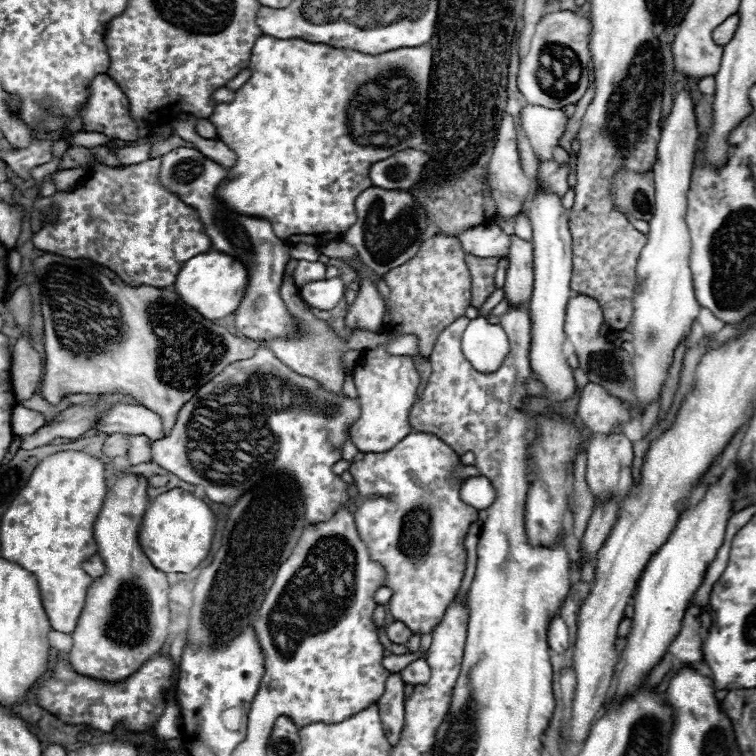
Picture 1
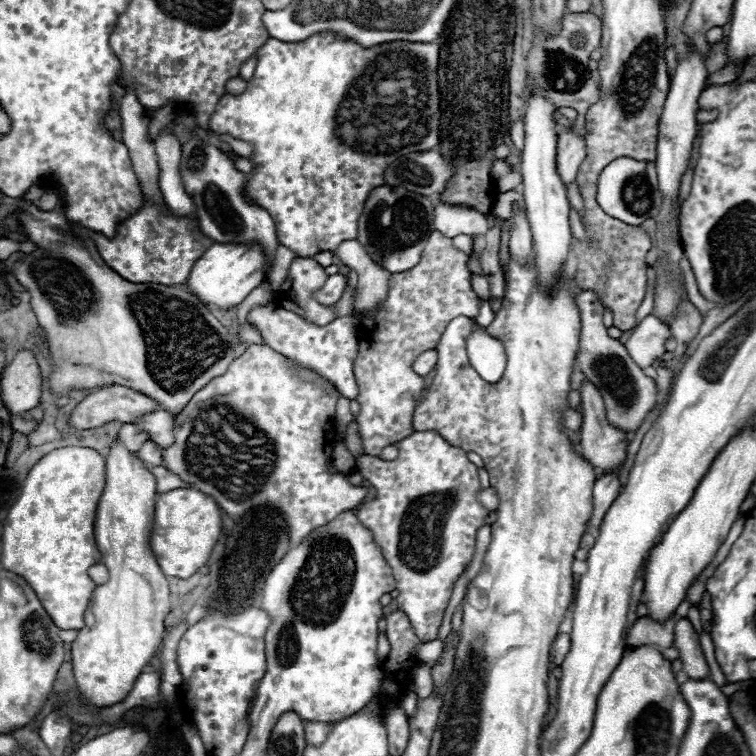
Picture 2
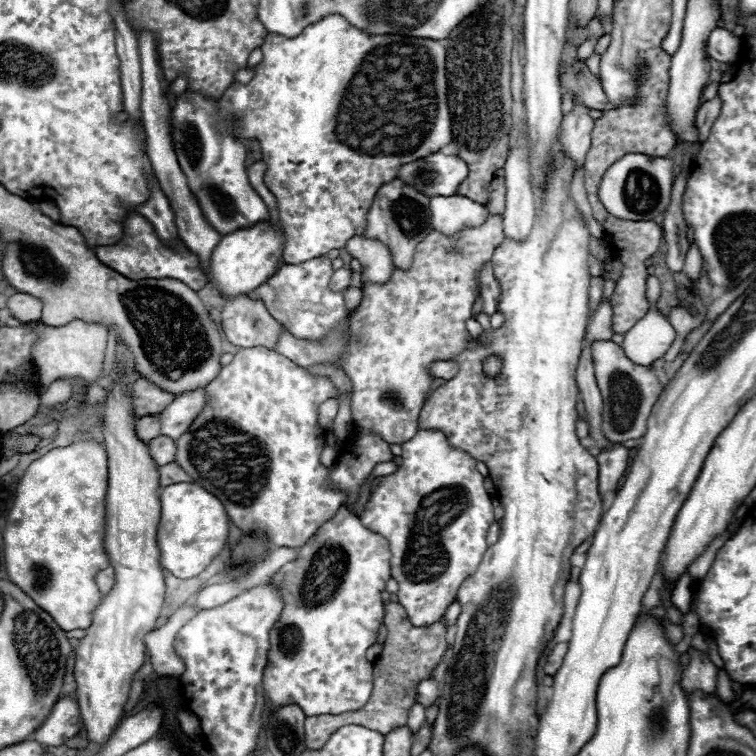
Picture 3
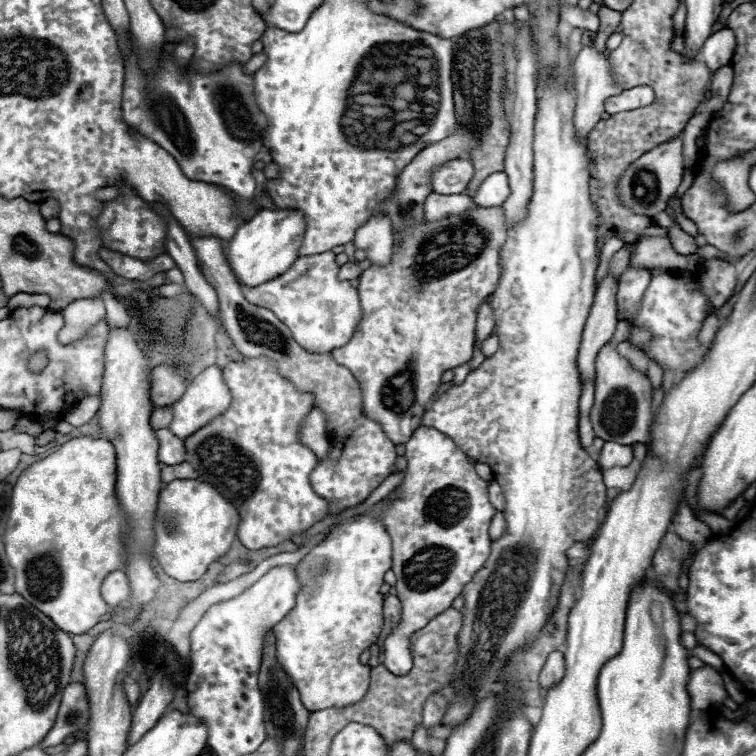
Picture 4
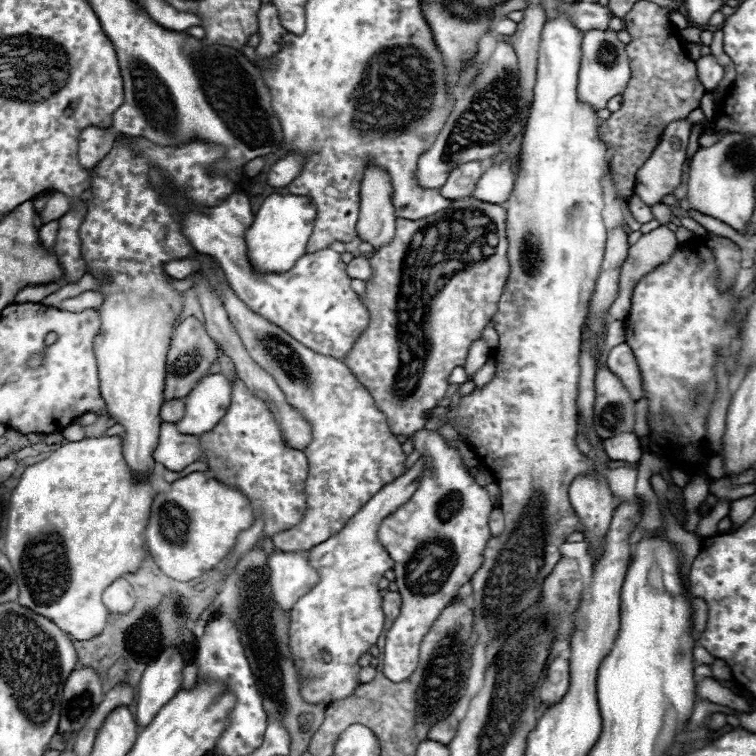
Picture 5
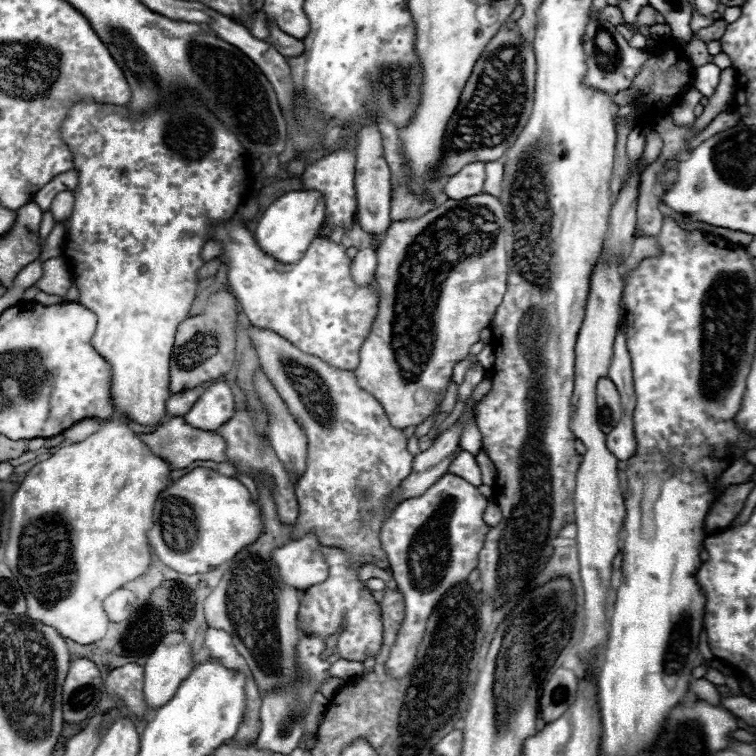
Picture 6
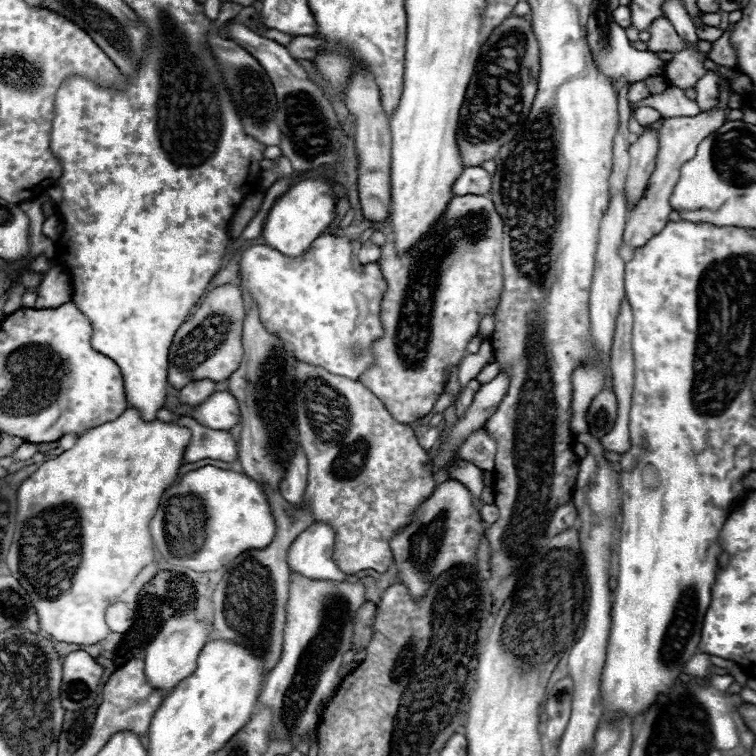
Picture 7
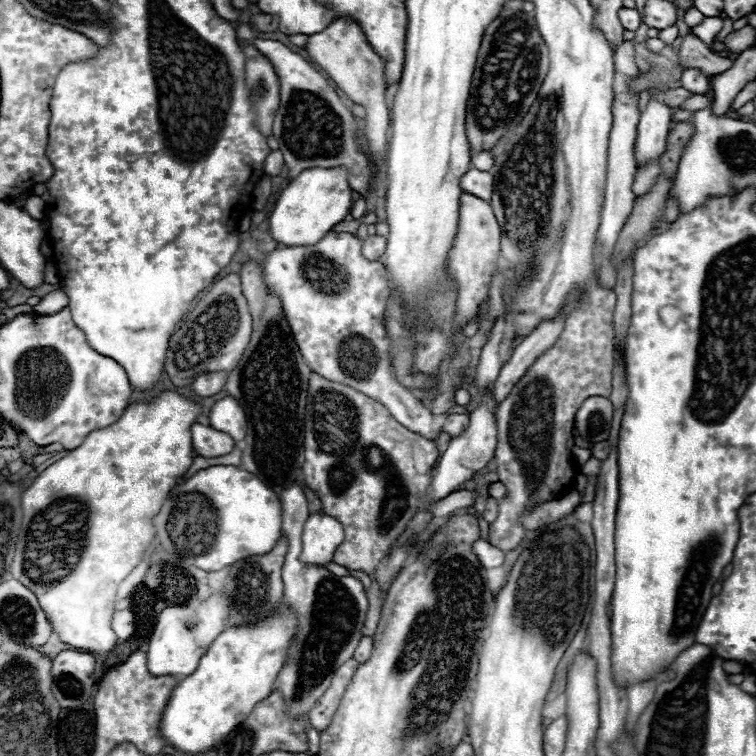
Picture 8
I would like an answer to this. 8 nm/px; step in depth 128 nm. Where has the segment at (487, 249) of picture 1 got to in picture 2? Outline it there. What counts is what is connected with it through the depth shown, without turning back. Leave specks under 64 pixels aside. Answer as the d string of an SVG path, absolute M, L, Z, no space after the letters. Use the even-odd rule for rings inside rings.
M436 204L434 228L448 238L454 238L458 234L486 236L488 222L486 222L486 216L478 214L476 210L460 208L460 206L448 206L448 204Z

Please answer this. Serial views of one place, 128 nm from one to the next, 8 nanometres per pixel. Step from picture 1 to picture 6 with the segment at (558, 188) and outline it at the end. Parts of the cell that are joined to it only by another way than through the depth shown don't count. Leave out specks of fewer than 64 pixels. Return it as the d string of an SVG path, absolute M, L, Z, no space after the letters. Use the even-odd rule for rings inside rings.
M590 18L588 26L586 26L584 50L586 50L586 66L588 66L586 76L584 76L584 84L588 88L600 90L610 96L618 94L620 90L626 90L646 62L646 52L638 50L638 48L630 48L628 42L618 34L616 26L612 26L610 22L598 22L594 18ZM600 30L606 30L608 34L612 34L614 42L618 44L618 60L616 60L614 70L602 70L594 60L596 58L594 38Z

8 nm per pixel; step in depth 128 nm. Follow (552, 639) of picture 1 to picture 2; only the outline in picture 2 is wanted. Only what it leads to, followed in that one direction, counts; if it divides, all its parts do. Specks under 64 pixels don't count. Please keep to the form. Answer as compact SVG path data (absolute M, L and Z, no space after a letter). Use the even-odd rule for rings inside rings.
M558 634L556 640L552 642L552 662L556 666L560 666L566 658L568 650L570 650L570 636L568 634Z

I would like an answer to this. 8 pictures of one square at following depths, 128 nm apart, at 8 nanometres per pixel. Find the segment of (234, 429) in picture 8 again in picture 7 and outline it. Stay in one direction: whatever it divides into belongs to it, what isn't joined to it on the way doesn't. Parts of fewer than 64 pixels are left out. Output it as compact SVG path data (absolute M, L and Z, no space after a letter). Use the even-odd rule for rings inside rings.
M214 392L190 416L206 428L230 430L240 420L240 408L230 392Z

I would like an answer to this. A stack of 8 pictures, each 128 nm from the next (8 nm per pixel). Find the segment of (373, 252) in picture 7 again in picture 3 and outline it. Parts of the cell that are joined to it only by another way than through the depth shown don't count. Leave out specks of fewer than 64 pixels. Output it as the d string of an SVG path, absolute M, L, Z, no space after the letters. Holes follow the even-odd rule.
M346 268L336 270L332 274L332 278L330 278L330 290L344 292L350 286L350 278L352 278L352 270L346 270Z

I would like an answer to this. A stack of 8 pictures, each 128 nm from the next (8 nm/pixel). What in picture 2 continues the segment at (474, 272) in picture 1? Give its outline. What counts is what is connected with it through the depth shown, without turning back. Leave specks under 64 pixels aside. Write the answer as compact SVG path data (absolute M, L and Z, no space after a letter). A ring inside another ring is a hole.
M474 274L474 276L472 276L472 290L476 292L476 296L478 296L480 300L488 300L488 298L490 298L488 280L484 278L484 274Z

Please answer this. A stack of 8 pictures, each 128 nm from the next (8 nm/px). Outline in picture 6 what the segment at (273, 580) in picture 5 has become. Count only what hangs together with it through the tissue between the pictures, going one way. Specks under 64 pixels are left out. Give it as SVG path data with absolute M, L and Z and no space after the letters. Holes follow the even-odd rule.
M314 534L276 548L272 552L272 562L276 562L282 582L298 592L328 578L328 564L320 554L320 542Z

